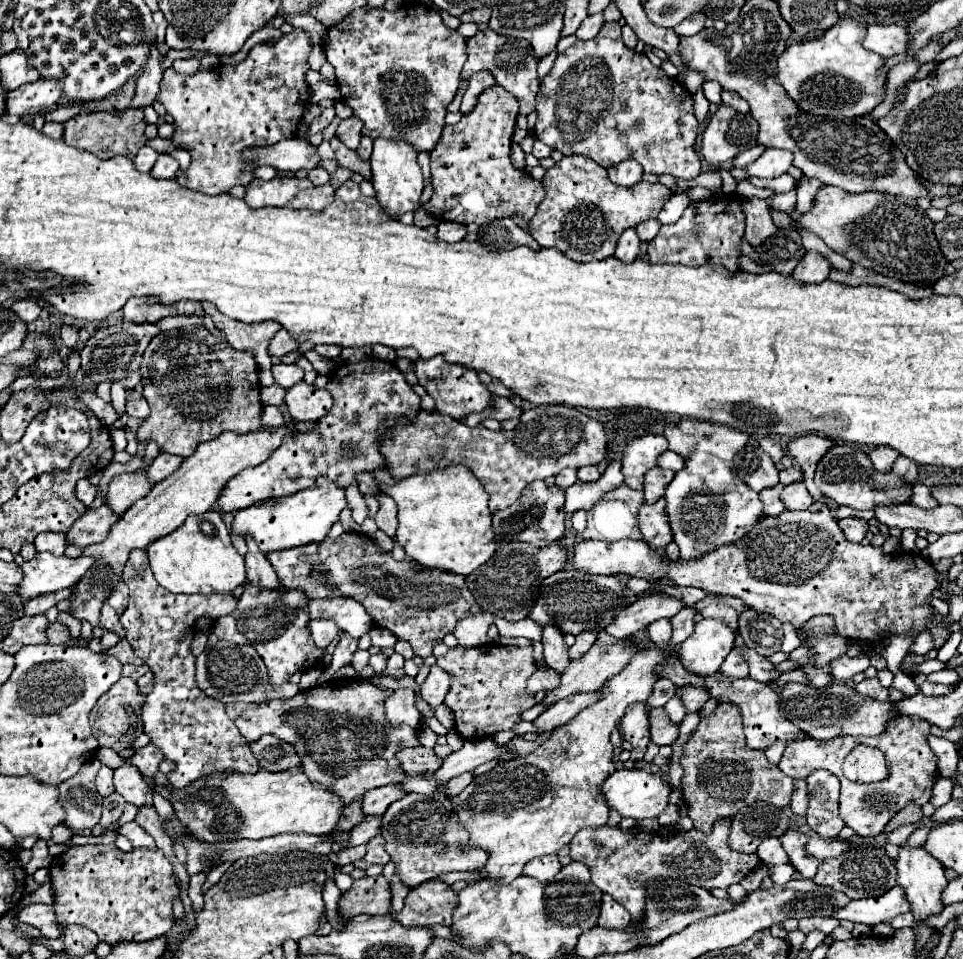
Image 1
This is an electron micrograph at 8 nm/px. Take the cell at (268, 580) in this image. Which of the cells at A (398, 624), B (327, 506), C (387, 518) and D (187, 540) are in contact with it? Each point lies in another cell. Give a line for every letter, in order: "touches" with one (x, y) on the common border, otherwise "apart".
A: touches (274, 571)
B: touches (256, 545)
C: apart
D: touches (245, 569)

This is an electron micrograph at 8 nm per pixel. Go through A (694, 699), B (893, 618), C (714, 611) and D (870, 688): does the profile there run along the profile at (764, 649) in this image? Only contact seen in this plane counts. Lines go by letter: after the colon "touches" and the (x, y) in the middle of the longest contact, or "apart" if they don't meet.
A: apart
B: touches (766, 613)
C: touches (737, 624)
D: apart

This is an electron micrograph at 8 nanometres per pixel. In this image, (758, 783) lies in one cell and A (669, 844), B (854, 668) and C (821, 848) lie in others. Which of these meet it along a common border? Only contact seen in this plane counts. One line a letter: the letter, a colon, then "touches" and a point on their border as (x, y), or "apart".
A: touches (712, 826)
B: apart
C: apart

